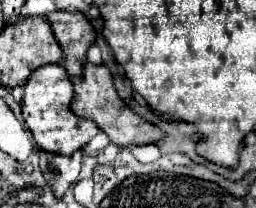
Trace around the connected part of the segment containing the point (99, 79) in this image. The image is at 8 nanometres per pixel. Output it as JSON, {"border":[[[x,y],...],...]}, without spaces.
{"border":[[[86,62],[84,72],[82,72],[82,82],[74,86],[74,98],[70,102],[70,110],[80,116],[80,118],[88,118],[94,120],[98,124],[98,128],[102,132],[108,134],[108,138],[120,146],[120,148],[128,148],[132,144],[140,146],[140,144],[152,144],[158,142],[162,138],[162,130],[150,122],[146,122],[144,118],[140,118],[138,114],[134,114],[116,94],[114,84],[112,84],[112,74],[110,70],[100,64],[94,66],[90,62]]]}

